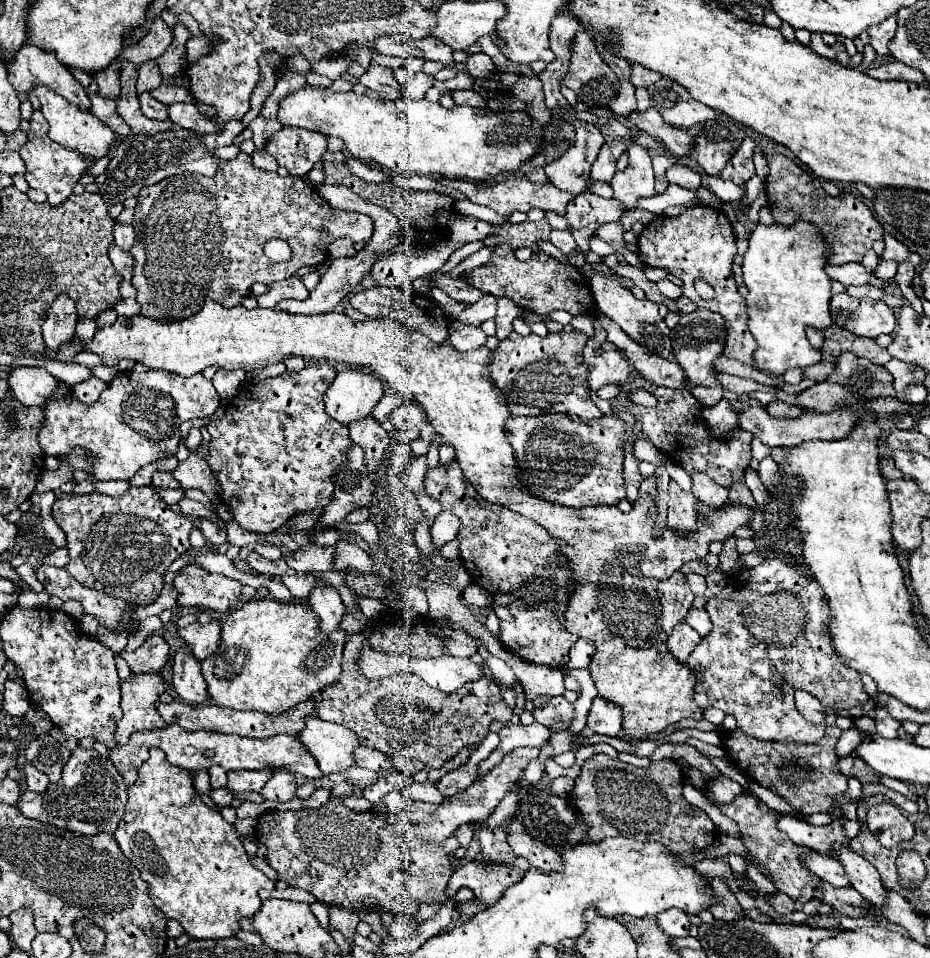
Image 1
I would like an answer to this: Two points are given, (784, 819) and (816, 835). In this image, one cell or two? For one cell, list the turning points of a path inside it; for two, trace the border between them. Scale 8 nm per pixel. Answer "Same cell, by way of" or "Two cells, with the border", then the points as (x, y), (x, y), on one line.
Same cell, by way of (811, 841)

